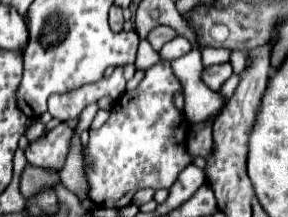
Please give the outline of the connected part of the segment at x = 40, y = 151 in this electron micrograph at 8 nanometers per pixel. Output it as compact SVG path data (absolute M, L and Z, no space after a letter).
M60 123L42 137L30 141L24 153L30 165L46 165L52 169L62 169L68 145L70 145L70 125Z

